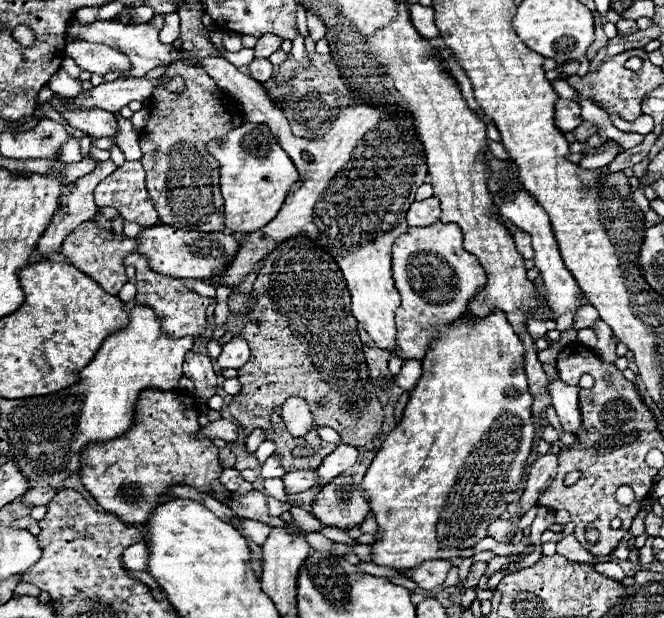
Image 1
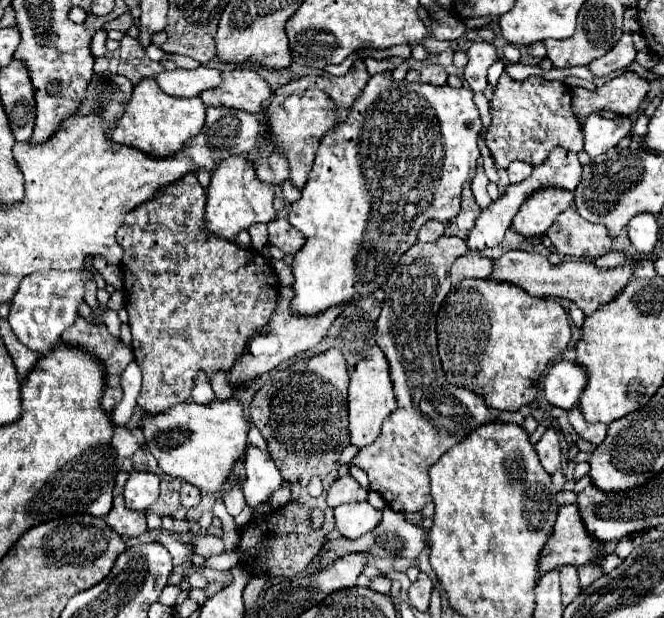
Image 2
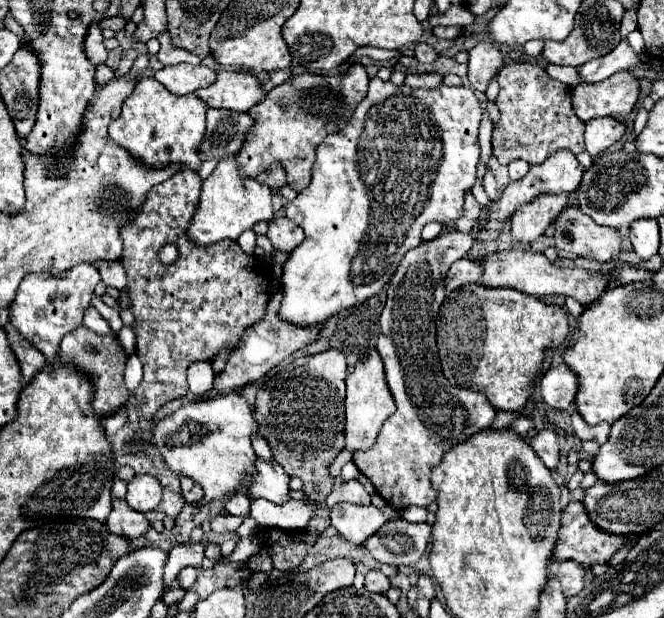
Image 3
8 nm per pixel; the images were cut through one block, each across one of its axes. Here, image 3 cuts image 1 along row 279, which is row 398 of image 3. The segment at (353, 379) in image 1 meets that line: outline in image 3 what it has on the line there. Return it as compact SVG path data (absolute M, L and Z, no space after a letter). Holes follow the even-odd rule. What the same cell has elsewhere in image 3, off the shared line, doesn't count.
M326 350L320 354L300 356L292 364L286 364L284 368L270 372L256 394L256 422L260 422L260 434L268 440L274 460L290 476L302 478L302 490L308 494L308 502L318 508L316 518L308 524L300 542L292 540L290 532L284 532L280 528L270 528L270 532L260 534L260 538L266 544L274 546L272 562L278 570L294 570L312 548L316 536L330 526L324 498L330 494L334 484L334 480L328 474L328 466L344 448L344 380L344 354L340 350Z

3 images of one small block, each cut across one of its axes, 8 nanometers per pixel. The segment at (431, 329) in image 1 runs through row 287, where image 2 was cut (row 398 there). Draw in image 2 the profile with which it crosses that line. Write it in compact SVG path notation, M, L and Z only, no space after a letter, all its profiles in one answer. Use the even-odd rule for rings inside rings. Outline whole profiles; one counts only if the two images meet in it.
M446 234L440 236L436 242L418 242L400 258L396 270L392 270L388 282L382 286L386 292L386 300L378 318L376 342L388 360L398 408L384 420L382 432L376 438L376 442L372 442L366 448L360 448L352 464L356 464L368 474L370 488L378 492L396 512L420 512L428 502L432 502L428 468L436 464L446 450L462 442L472 430L492 422L492 410L486 406L482 396L474 394L472 390L458 390L446 382L436 350L436 314L446 294L450 292L450 266L468 250L470 248L464 238Z

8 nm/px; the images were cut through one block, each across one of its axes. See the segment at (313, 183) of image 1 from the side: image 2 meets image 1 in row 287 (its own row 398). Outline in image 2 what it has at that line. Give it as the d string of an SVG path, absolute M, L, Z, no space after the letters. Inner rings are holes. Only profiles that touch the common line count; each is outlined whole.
M374 344L368 348L360 360L354 364L354 370L350 374L350 386L348 386L348 412L350 412L350 444L356 448L364 448L372 444L378 434L384 418L396 410L396 398L390 384L388 374L388 362L382 354L382 350ZM216 398L210 404L176 404L158 416L148 416L144 422L146 442L164 474L186 480L210 494L224 488L234 464L244 458L248 430L250 422L244 416L242 402L236 398Z

